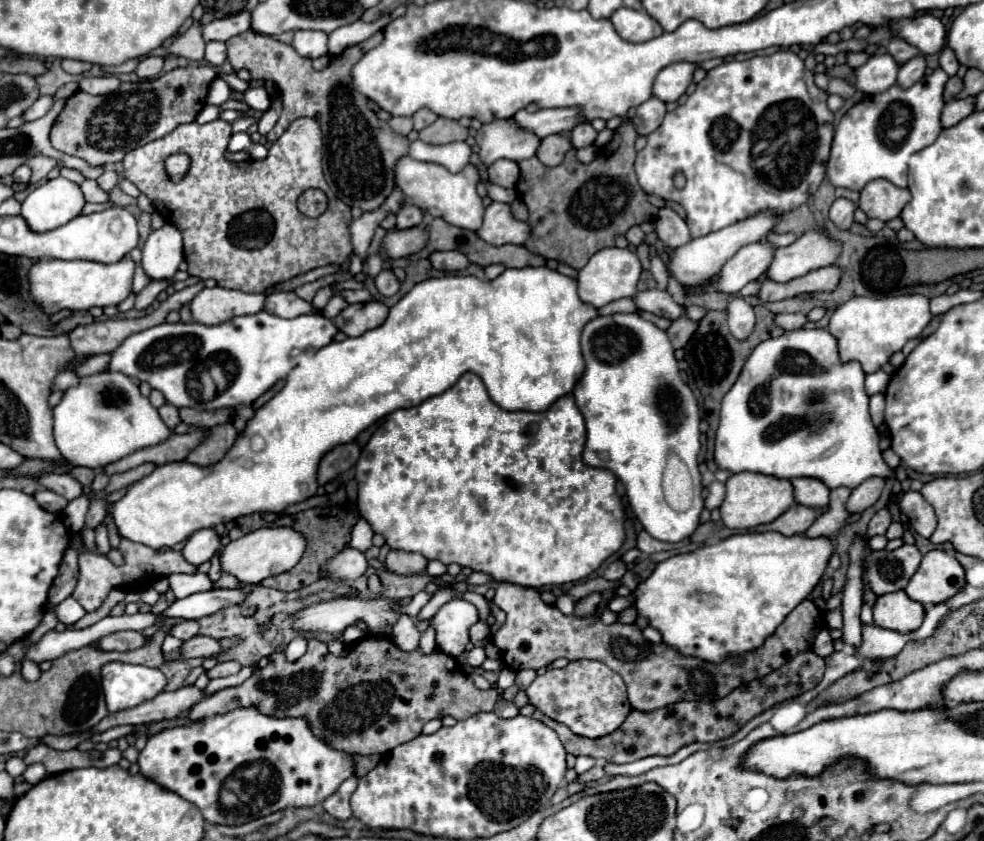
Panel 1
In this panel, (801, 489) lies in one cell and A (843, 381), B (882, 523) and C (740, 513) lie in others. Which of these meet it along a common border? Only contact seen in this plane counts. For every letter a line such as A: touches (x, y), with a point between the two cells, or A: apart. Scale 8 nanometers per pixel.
A: touches (813, 477)
B: apart
C: touches (793, 490)

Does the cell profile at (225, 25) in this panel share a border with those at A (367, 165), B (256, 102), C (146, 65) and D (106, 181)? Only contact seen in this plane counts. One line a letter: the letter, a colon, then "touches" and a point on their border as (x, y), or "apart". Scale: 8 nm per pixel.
A: touches (237, 34)
B: apart
C: apart
D: apart

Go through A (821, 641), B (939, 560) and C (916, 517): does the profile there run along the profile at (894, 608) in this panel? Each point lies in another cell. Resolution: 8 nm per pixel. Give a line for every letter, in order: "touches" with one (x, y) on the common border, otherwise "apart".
A: apart
B: touches (913, 599)
C: apart

